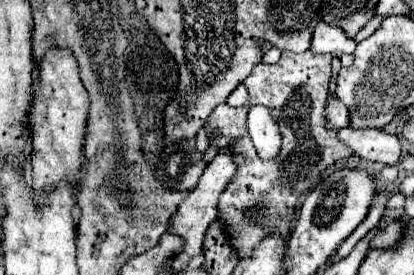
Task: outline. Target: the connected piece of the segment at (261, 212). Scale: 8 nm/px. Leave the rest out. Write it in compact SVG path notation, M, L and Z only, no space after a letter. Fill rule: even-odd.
M283 51L281 59L275 65L257 63L251 75L243 81L249 91L249 101L243 107L229 107L227 103L219 105L207 119L207 135L215 127L221 129L217 147L223 149L233 145L233 149L245 157L235 159L237 175L231 185L219 197L219 219L225 223L231 243L237 249L239 257L249 257L251 249L269 233L283 231L287 233L293 225L295 201L317 183L323 169L335 165L337 161L349 157L353 151L339 141L337 129L325 129L327 109L325 101L329 97L329 77L331 77L331 53L291 53ZM253 105L265 105L273 111L275 121L281 127L283 147L279 157L271 161L259 159L249 133L247 133L247 113Z

